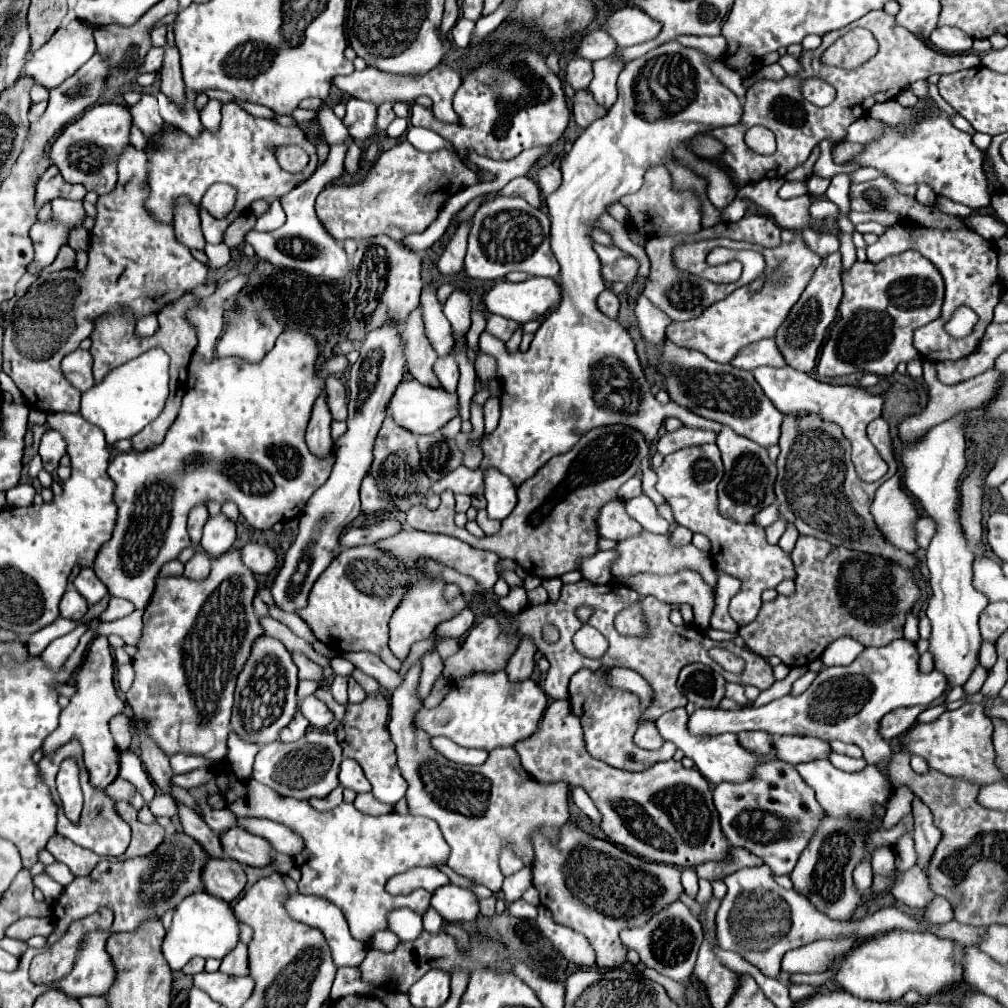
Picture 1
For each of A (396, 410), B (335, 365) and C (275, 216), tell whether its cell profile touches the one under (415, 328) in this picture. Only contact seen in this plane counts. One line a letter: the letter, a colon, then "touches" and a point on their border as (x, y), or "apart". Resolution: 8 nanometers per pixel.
A: touches (423, 383)
B: apart
C: apart

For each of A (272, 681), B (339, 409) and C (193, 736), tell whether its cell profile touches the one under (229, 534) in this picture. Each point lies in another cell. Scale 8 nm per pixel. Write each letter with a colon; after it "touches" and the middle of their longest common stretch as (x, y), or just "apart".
A: apart
B: apart
C: touches (223, 553)

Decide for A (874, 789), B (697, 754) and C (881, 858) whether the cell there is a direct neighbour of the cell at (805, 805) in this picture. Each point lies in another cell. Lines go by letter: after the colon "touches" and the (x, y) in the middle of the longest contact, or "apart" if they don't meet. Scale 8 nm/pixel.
A: touches (808, 785)
B: touches (742, 781)
C: apart

